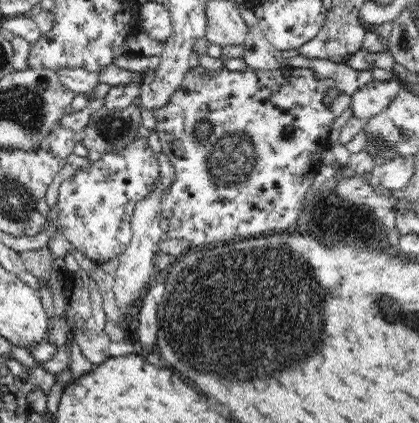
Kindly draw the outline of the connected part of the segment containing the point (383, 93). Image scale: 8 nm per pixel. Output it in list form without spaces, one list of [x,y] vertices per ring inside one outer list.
[[[395,78],[385,82],[373,79],[348,97],[347,107],[351,107],[358,118],[367,119],[380,113],[402,89]]]

